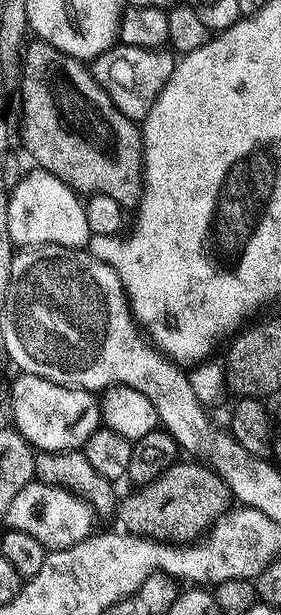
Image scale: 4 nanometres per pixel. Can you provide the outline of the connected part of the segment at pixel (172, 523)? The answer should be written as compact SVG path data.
M192 459L178 460L176 465L163 471L154 481L130 488L130 493L117 502L115 517L121 520L120 528L135 537L150 537L153 541L188 543L197 540L218 521L231 505L227 483Z

